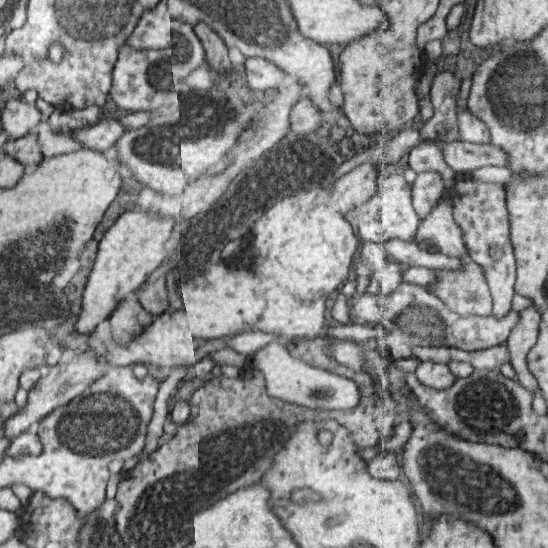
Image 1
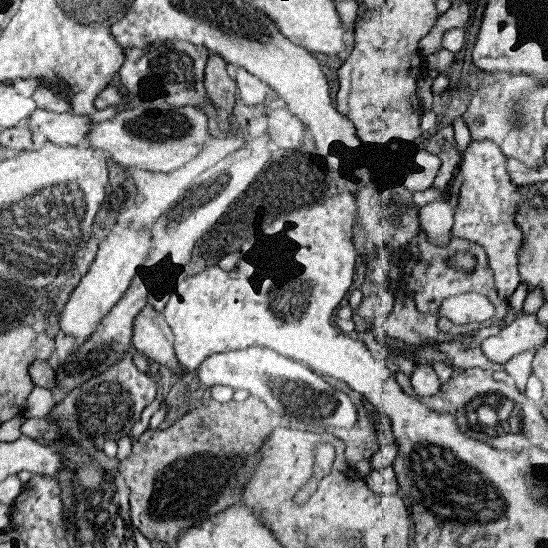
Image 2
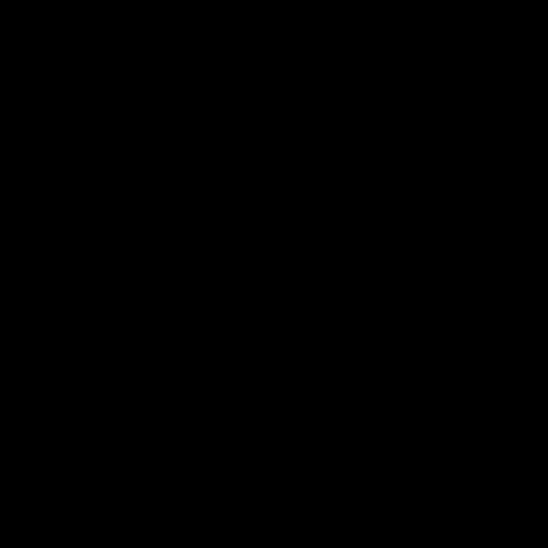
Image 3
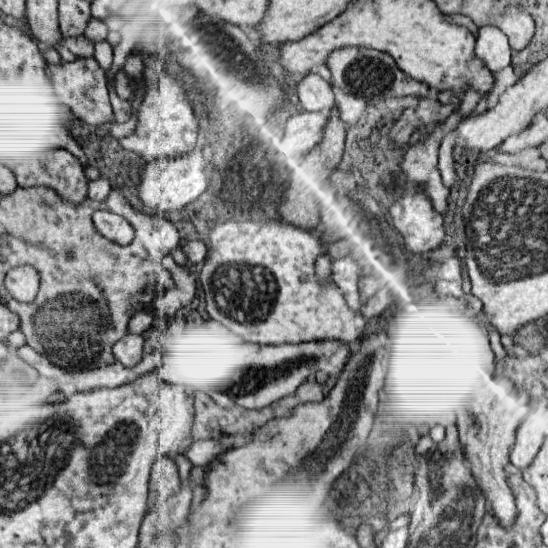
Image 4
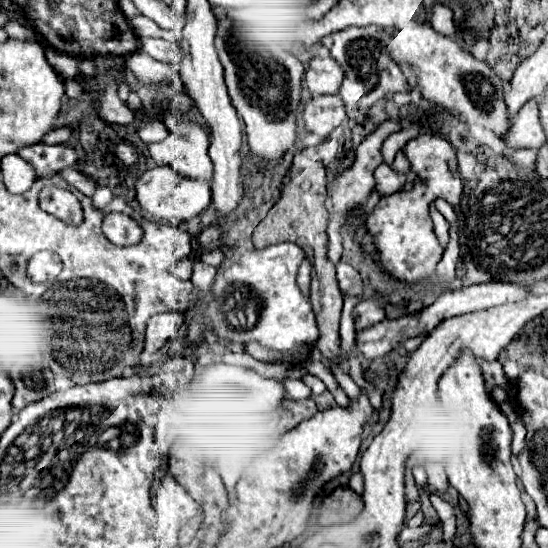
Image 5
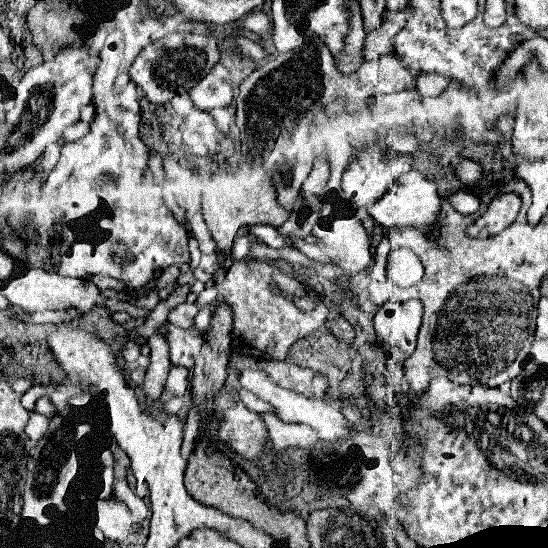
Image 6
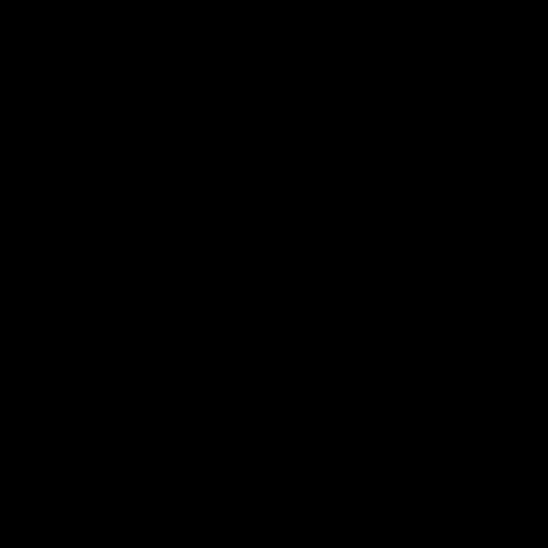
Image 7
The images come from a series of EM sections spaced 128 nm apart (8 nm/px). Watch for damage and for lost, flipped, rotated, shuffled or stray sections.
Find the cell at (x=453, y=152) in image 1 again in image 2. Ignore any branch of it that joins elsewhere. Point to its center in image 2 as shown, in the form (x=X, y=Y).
(x=520, y=174)

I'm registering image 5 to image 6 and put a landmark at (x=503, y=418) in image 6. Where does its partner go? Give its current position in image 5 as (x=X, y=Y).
(x=62, y=419)

